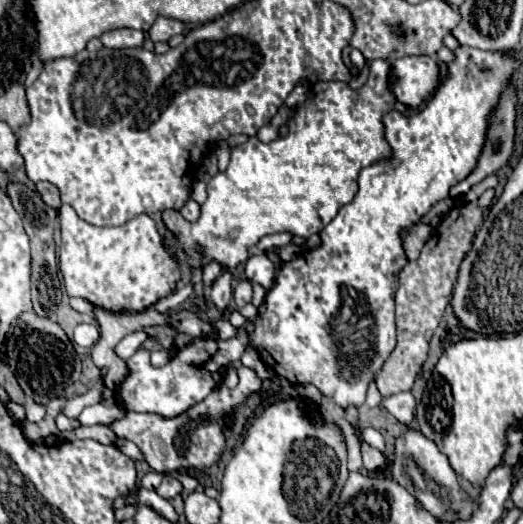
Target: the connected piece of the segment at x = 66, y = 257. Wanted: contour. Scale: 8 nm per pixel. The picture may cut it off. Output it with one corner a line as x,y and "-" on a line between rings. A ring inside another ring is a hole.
69,204
59,210
59,270
69,296
89,300
109,312
141,312
169,296
181,280
179,262
169,252
155,220
139,214
117,228
97,228
81,220

